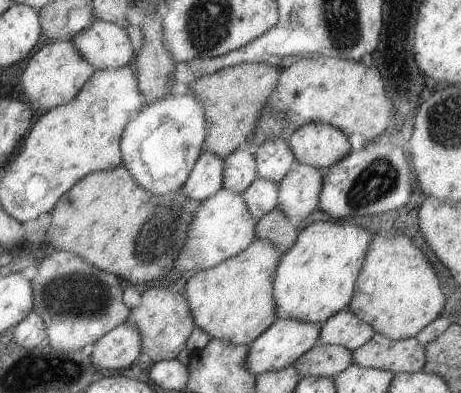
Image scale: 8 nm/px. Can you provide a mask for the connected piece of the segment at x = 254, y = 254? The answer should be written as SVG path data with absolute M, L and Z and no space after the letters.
M254 240L244 252L228 258L214 268L196 272L188 278L184 296L188 300L194 324L208 336L232 346L248 346L276 320L274 274L282 252L268 240Z

